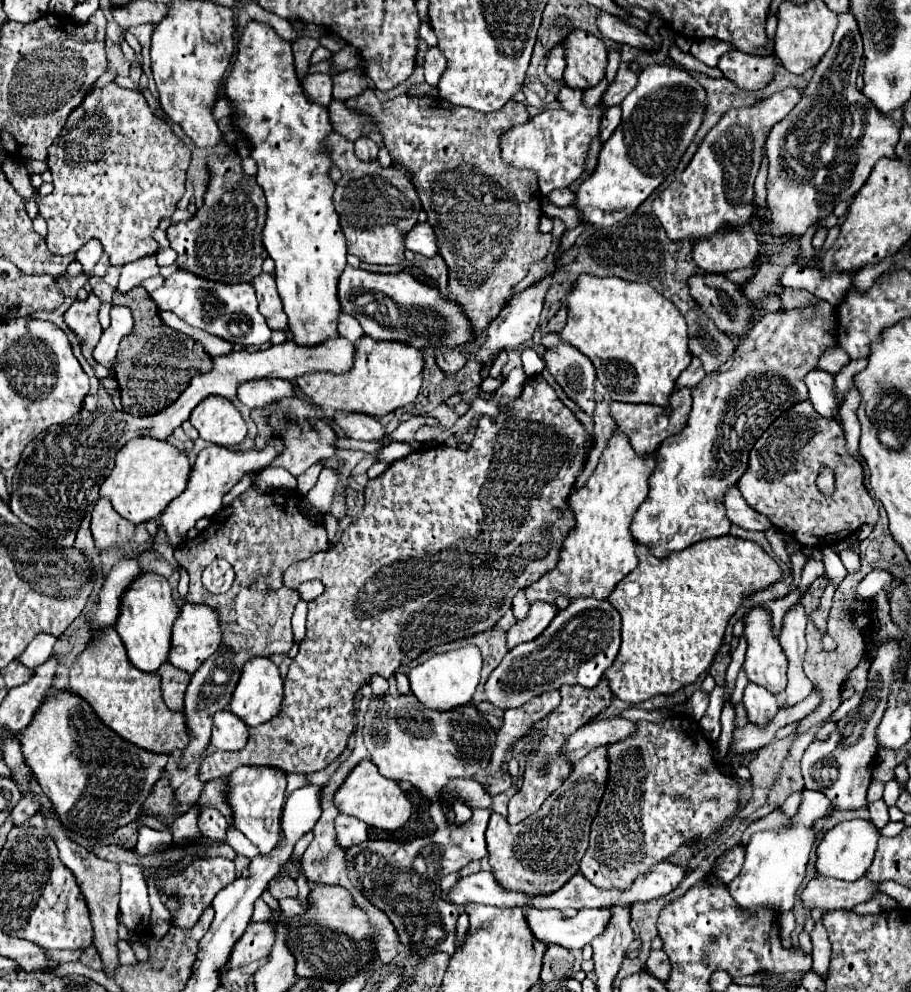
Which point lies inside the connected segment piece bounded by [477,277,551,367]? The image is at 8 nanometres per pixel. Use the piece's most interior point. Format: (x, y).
(513, 328)

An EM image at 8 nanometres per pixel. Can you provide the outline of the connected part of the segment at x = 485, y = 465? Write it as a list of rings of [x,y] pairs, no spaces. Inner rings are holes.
[[[537,375],[537,377],[529,377],[519,401],[513,407],[509,407],[503,415],[481,417],[477,431],[475,431],[475,439],[473,439],[471,447],[467,449],[467,453],[461,449],[447,447],[447,445],[439,445],[435,449],[425,447],[425,449],[413,451],[405,459],[391,463],[383,475],[379,475],[377,479],[371,479],[365,489],[365,509],[357,515],[355,523],[351,527],[347,527],[347,531],[341,537],[341,543],[333,545],[329,551],[315,553],[305,561],[297,561],[295,565],[291,565],[285,571],[283,583],[287,587],[297,589],[307,579],[319,579],[325,585],[325,591],[309,603],[307,635],[301,641],[299,655],[293,659],[293,663],[289,667],[289,673],[285,679],[285,699],[283,699],[283,707],[281,707],[279,715],[275,715],[265,725],[251,727],[249,729],[249,743],[243,749],[239,749],[235,753],[221,753],[221,751],[211,753],[201,765],[201,779],[211,781],[217,777],[229,775],[241,765],[269,765],[269,767],[283,769],[287,773],[313,773],[313,771],[327,767],[327,763],[331,763],[347,747],[347,739],[349,739],[351,731],[355,729],[351,701],[353,701],[355,693],[359,691],[359,687],[363,683],[367,683],[373,673],[389,677],[393,671],[397,671],[399,665],[413,661],[429,647],[437,647],[437,645],[455,641],[455,639],[491,629],[505,615],[505,611],[511,609],[511,599],[515,597],[515,593],[521,587],[535,583],[537,579],[541,579],[541,575],[545,575],[547,571],[551,571],[557,565],[561,541],[567,535],[567,531],[573,527],[573,515],[567,509],[565,501],[571,495],[575,479],[579,477],[579,473],[583,469],[583,457],[585,457],[589,441],[591,441],[591,437],[585,433],[583,425],[575,419],[575,415],[563,405],[563,401],[557,397],[555,389],[541,375]]]

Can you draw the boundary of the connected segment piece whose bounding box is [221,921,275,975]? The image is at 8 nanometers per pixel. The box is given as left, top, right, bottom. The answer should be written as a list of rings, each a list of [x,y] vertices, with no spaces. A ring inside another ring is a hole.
[[[269,921],[249,923],[245,935],[241,935],[241,939],[233,945],[233,955],[229,957],[229,963],[225,963],[225,971],[221,971],[221,975],[225,975],[229,969],[245,967],[263,957],[269,957],[273,941],[275,929]]]

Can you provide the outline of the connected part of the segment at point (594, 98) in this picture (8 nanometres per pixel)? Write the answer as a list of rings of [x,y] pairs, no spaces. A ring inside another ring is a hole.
[[[604,78],[599,84],[595,87],[585,89],[583,103],[587,105],[587,107],[593,107],[600,101],[600,97],[607,90],[609,84]]]

